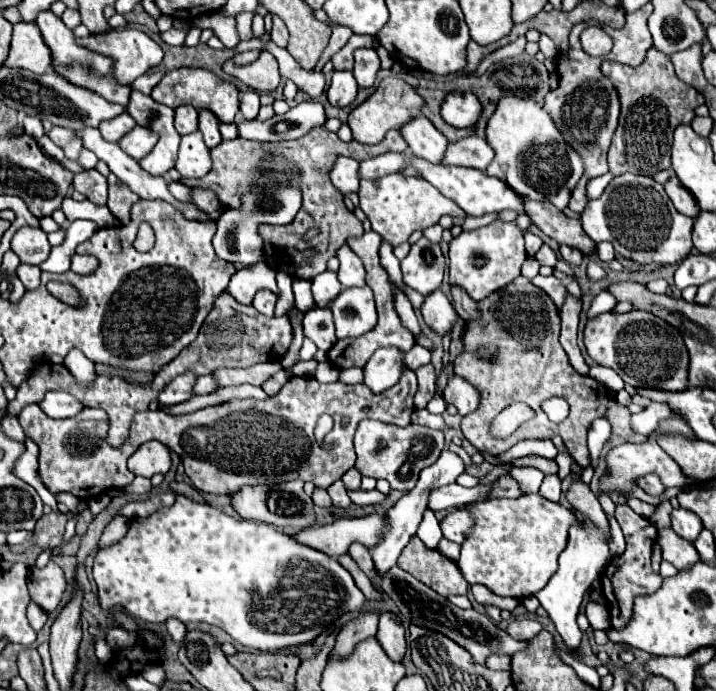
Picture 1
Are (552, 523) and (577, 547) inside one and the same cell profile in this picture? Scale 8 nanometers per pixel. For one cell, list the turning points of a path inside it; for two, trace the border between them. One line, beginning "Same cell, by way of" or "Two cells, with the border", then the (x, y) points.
Two cells, with the border (535, 596), (556, 573), (559, 555), (565, 550), (569, 540), (569, 529), (579, 524), (574, 511)

